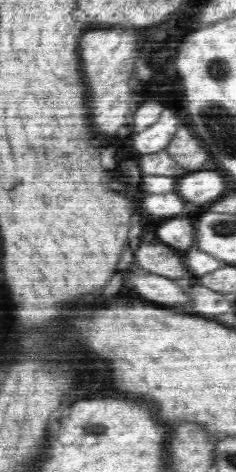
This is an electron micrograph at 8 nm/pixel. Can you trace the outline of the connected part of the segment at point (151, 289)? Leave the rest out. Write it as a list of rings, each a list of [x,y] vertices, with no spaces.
[[[130,273],[128,281],[126,281],[128,289],[136,291],[138,295],[142,295],[148,301],[156,301],[156,303],[164,303],[174,311],[190,311],[190,302],[184,289],[166,277],[160,275],[138,275],[138,273]]]

